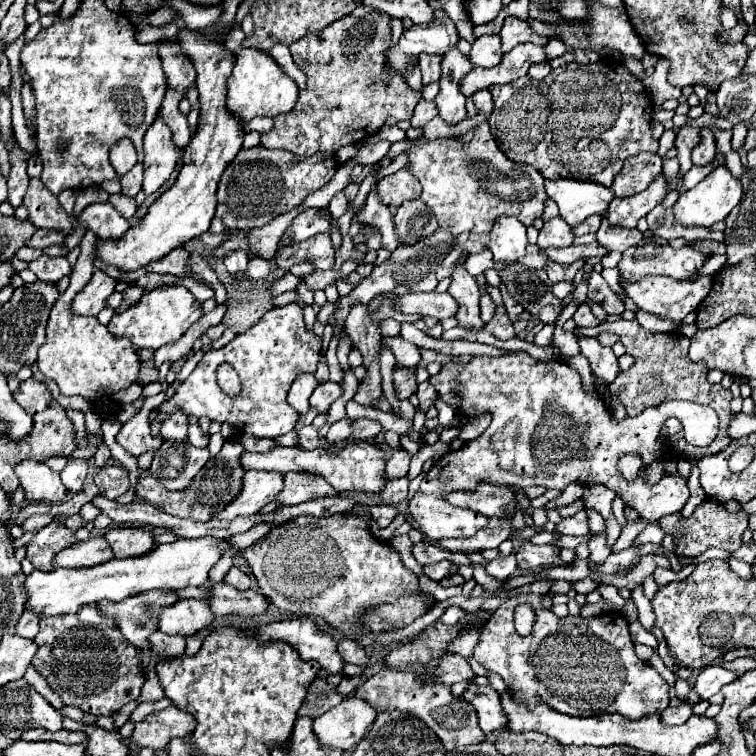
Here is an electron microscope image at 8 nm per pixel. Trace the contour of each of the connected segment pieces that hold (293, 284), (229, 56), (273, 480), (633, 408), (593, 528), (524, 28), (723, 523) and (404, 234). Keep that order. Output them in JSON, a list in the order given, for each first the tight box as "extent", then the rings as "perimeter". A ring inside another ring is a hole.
[{"extent":[272,272,302,296],"perimeter":[[[286,272],[278,282],[274,282],[274,286],[272,286],[272,296],[278,296],[278,294],[288,292],[288,290],[296,290],[300,282],[302,282],[300,276],[294,276],[292,272]]]},{"extent":[96,28,245,272],"perimeter":[[[182,28],[178,32],[180,48],[198,72],[196,88],[200,92],[200,120],[196,132],[182,152],[182,168],[176,182],[150,204],[146,216],[140,218],[134,228],[128,228],[122,238],[100,238],[96,244],[96,260],[122,272],[132,272],[164,258],[174,248],[184,246],[188,240],[198,238],[210,228],[216,210],[216,188],[220,176],[228,162],[232,162],[232,158],[240,152],[245,135],[240,118],[226,108],[226,80],[234,68],[234,54],[226,50],[224,40],[224,36],[204,34],[190,28]]]},{"extent":[212,470,282,520],"perimeter":[[[246,470],[242,476],[240,494],[222,510],[212,512],[212,518],[234,520],[238,516],[252,516],[262,506],[266,506],[276,498],[276,494],[280,492],[280,486],[282,486],[282,474]]]},{"extent":[602,318,734,460],"perimeter":[[[624,318],[602,324],[604,324],[603,331],[616,332],[620,336],[620,342],[626,348],[626,354],[630,354],[634,358],[634,364],[626,372],[620,372],[618,378],[608,386],[610,394],[624,404],[628,416],[638,416],[642,412],[642,404],[656,406],[656,404],[662,404],[668,400],[688,400],[688,402],[698,402],[698,404],[710,404],[718,412],[718,418],[720,418],[720,434],[716,436],[716,440],[706,448],[678,446],[678,452],[672,450],[672,454],[678,458],[682,456],[688,460],[692,460],[692,458],[698,460],[698,458],[704,458],[710,454],[718,454],[730,446],[732,438],[728,436],[728,426],[730,426],[730,420],[734,418],[734,414],[730,410],[732,394],[730,394],[730,390],[724,390],[722,386],[708,384],[706,366],[690,362],[688,338],[684,334],[680,334],[680,332],[652,334],[652,332],[646,332],[636,320],[624,320]]]},{"extent":[586,508,606,534],"perimeter":[[[586,508],[586,516],[588,516],[588,526],[590,526],[590,532],[596,534],[596,532],[604,532],[606,530],[606,524],[604,524],[604,518],[592,510],[592,508]]]},{"extent":[500,16,548,52],"perimeter":[[[508,16],[504,20],[504,26],[500,30],[500,38],[502,38],[504,52],[512,50],[514,46],[518,46],[522,42],[534,42],[534,44],[542,44],[542,46],[548,42],[546,36],[538,36],[526,20],[520,20],[516,16]]]},{"extent":[658,498,748,556],"perimeter":[[[708,498],[704,500],[692,514],[692,518],[680,518],[678,514],[672,514],[668,518],[660,518],[658,522],[664,532],[674,534],[678,538],[678,546],[676,546],[676,554],[682,556],[700,556],[702,552],[706,552],[708,548],[722,548],[728,552],[734,552],[740,548],[740,538],[742,532],[748,528],[748,514],[746,512],[738,512],[738,514],[728,514],[724,510],[724,504]]]},{"extent":[394,200,438,244],"perimeter":[[[408,200],[400,204],[394,216],[394,226],[402,244],[416,244],[438,230],[434,214],[422,200]]]}]

